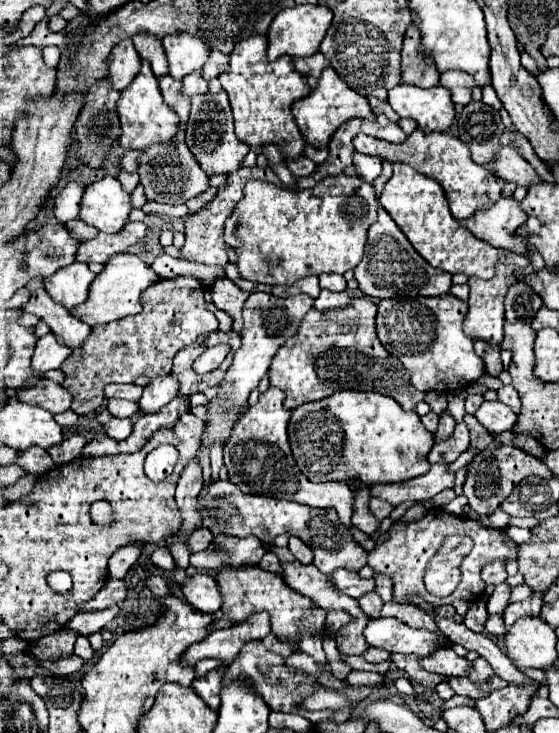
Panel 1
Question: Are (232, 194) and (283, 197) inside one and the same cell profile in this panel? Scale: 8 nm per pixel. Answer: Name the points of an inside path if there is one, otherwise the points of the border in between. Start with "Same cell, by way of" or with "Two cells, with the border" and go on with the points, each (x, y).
Two cells, with the border (226, 246), (223, 237), (224, 224), (232, 215), (236, 204), (242, 200), (246, 182), (251, 179), (258, 179), (283, 187)

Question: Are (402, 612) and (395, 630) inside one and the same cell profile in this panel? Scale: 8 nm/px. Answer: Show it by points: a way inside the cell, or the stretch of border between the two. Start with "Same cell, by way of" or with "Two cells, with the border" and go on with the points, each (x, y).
Two cells, with the border (381, 617), (394, 617), (395, 619), (401, 620), (404, 624), (407, 624), (412, 628), (425, 628), (427, 631), (441, 633)

